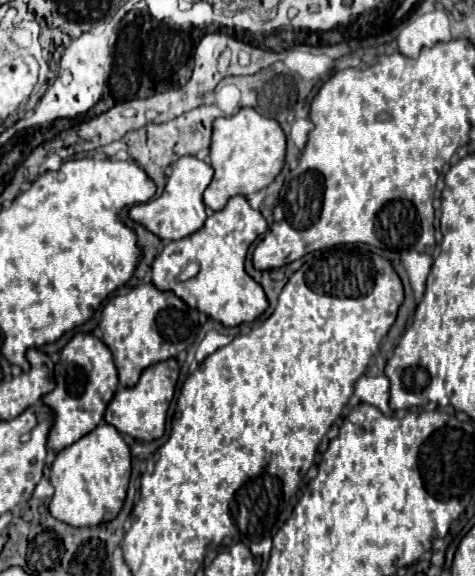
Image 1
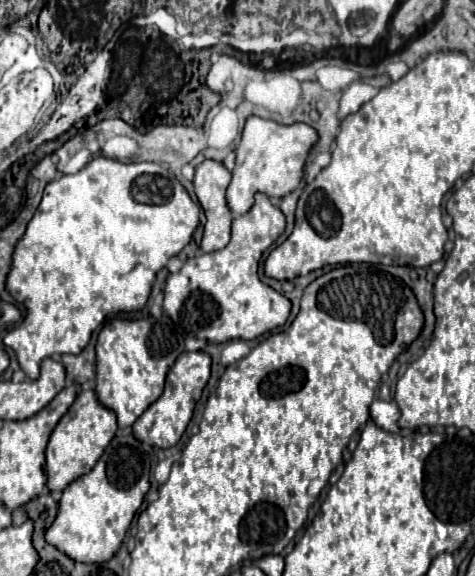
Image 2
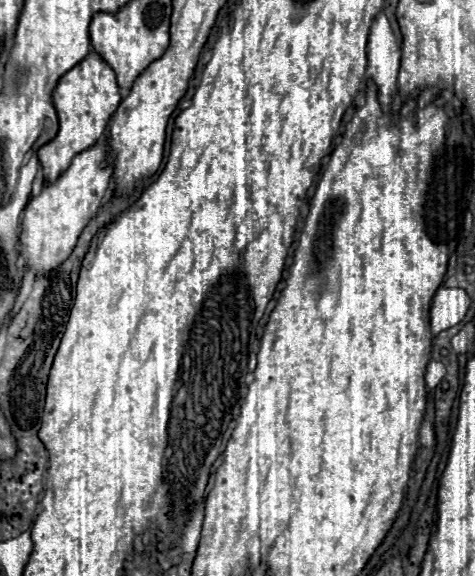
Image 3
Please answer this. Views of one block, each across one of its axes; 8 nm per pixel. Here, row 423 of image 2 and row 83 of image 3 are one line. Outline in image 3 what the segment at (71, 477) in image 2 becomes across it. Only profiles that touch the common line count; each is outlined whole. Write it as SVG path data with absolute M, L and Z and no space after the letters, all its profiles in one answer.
M90 52L78 66L74 66L60 78L54 90L54 106L58 112L60 130L54 140L50 140L38 150L44 182L56 182L58 176L62 176L62 172L66 172L66 168L72 164L78 152L92 148L104 136L108 120L120 106L120 100L122 96L118 92L116 74L96 52Z

